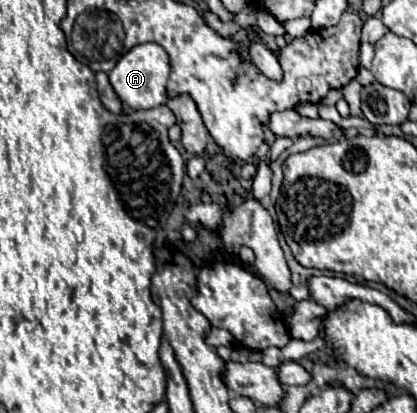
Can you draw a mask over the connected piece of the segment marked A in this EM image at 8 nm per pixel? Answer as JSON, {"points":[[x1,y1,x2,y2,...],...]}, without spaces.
{"points":[[138,44,128,54,124,54,114,70,108,74,110,84,116,92,116,96,128,104,132,110,148,110,154,106,160,106,168,100,166,96,166,82,170,74,170,58,168,52,158,44]]}

